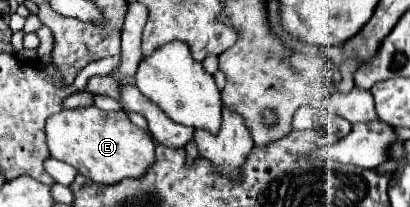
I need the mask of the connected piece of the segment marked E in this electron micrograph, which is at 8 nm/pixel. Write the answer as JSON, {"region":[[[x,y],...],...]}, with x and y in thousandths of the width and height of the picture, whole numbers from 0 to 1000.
{"region":[[[229,507],[151,527],[112,594],[112,691],[122,749],[190,816],[195,845],[273,894],[302,855],[341,855],[376,787],[376,691],[361,633],[337,623],[307,536],[249,536]]]}

